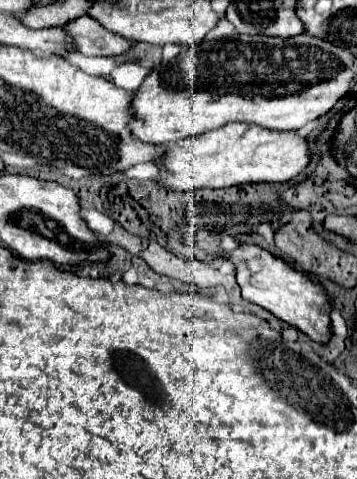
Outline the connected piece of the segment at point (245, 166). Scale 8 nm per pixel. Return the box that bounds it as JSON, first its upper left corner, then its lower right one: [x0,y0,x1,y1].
[159,122,311,190]

